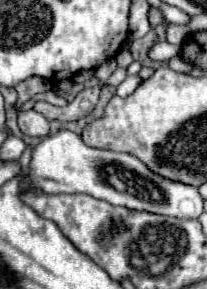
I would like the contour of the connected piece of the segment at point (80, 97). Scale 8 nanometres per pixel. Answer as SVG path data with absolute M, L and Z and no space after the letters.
M87 87L81 93L77 93L77 97L71 103L67 103L65 107L55 107L51 103L39 101L39 103L35 103L35 109L41 115L45 115L49 121L51 119L77 121L81 117L87 117L93 111L93 107L97 105L97 99L99 99L99 87Z

